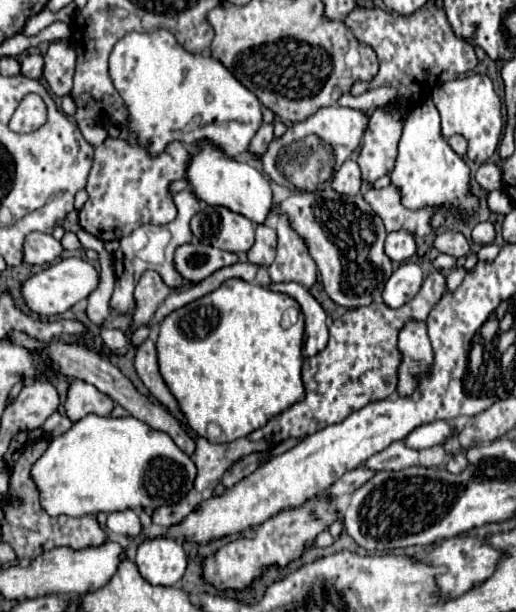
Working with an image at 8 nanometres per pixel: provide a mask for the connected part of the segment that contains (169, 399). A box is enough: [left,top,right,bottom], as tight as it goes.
[134,339,186,425]

